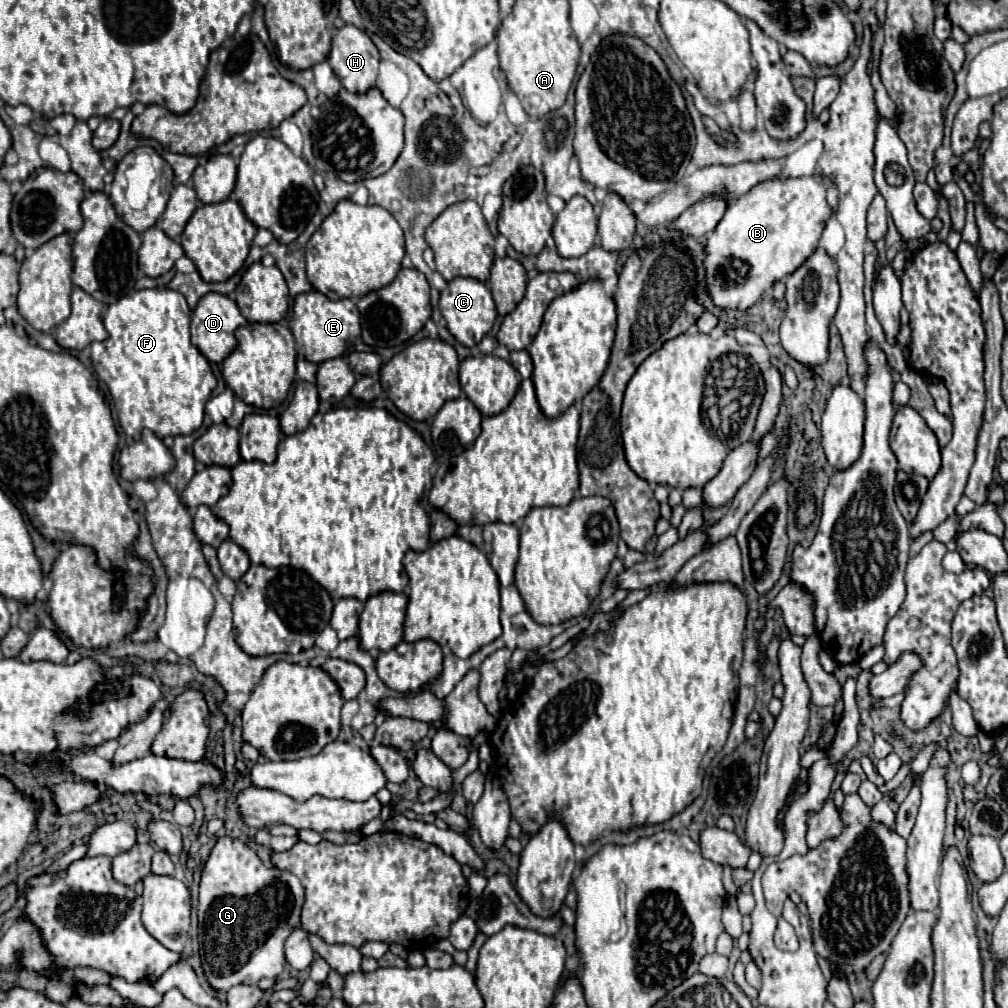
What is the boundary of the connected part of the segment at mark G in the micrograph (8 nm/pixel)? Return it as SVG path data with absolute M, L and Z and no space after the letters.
M221 837L203 867L199 889L199 955L209 985L217 991L227 991L239 983L257 985L263 977L275 979L285 967L283 941L289 937L291 929L301 925L299 915L303 901L303 885L291 871L267 867L261 863L257 853L239 839Z

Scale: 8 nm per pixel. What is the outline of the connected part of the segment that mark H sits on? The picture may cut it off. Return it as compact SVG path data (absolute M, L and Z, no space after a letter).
M353 25L339 29L327 61L347 91L365 93L375 85L379 51L361 29Z

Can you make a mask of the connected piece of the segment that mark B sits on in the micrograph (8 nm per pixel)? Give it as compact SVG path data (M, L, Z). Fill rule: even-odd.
M823 177L771 179L755 185L751 193L727 207L715 231L705 239L705 289L719 309L747 311L753 307L775 281L799 269L817 249L819 233L827 217L833 215L825 199Z

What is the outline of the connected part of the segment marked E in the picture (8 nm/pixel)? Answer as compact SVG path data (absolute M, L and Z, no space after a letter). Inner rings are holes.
M319 291L303 293L293 303L293 319L291 319L291 331L297 341L299 353L311 361L311 363L323 363L331 357L341 357L347 351L353 349L355 339L361 335L359 325L359 311L355 307L355 301L341 299L331 301Z

